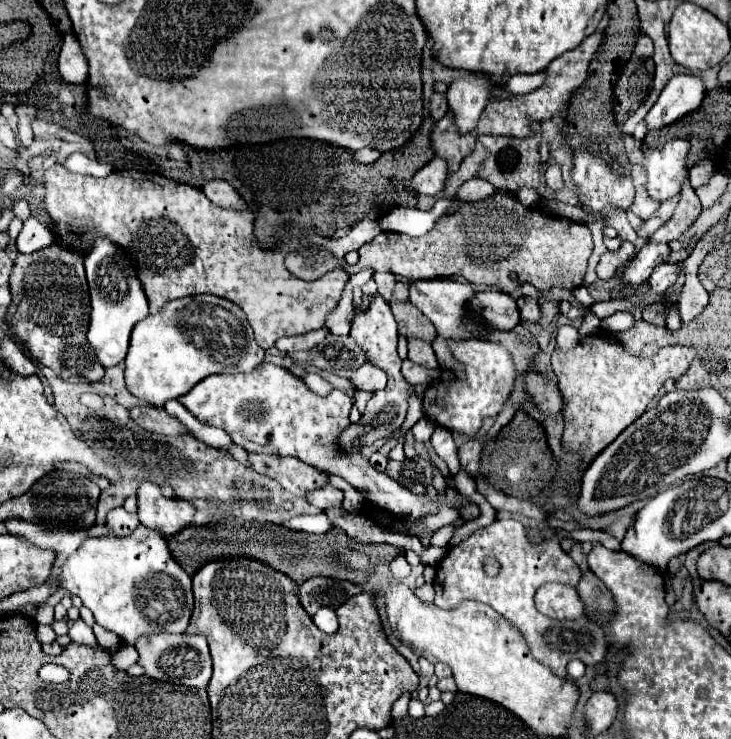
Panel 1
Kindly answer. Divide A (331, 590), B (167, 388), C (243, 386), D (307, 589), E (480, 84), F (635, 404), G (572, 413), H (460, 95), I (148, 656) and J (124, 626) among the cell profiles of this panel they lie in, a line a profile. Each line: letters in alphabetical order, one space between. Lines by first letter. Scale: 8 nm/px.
A D
B
C
E H
F G
I
J

